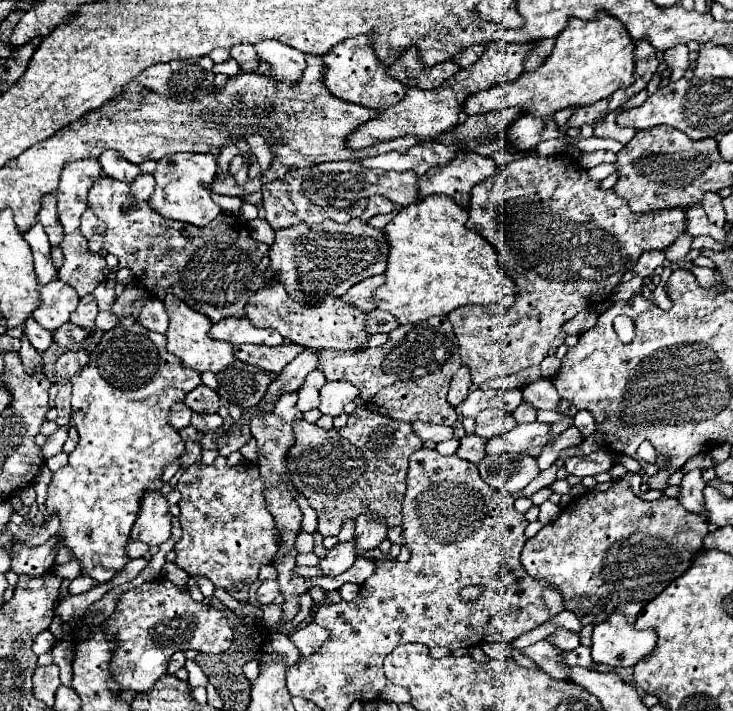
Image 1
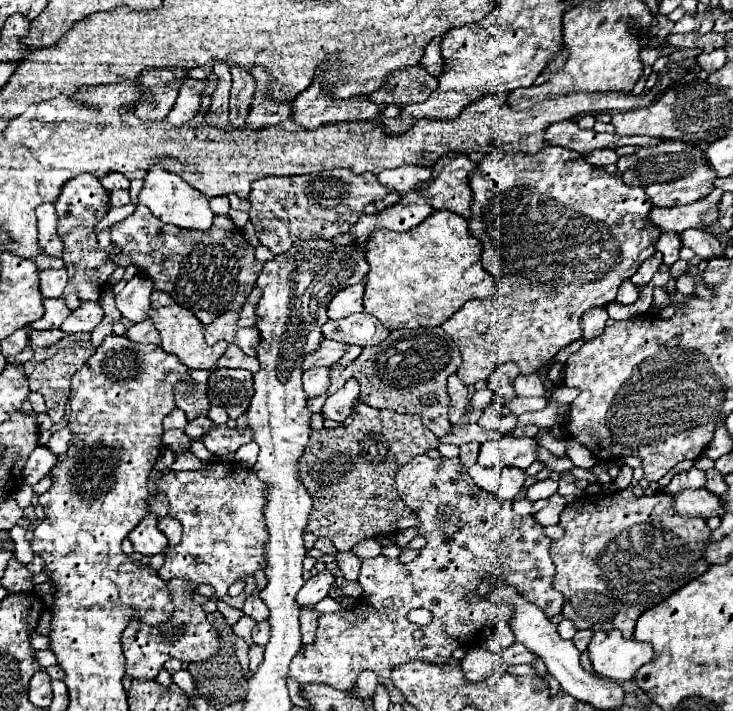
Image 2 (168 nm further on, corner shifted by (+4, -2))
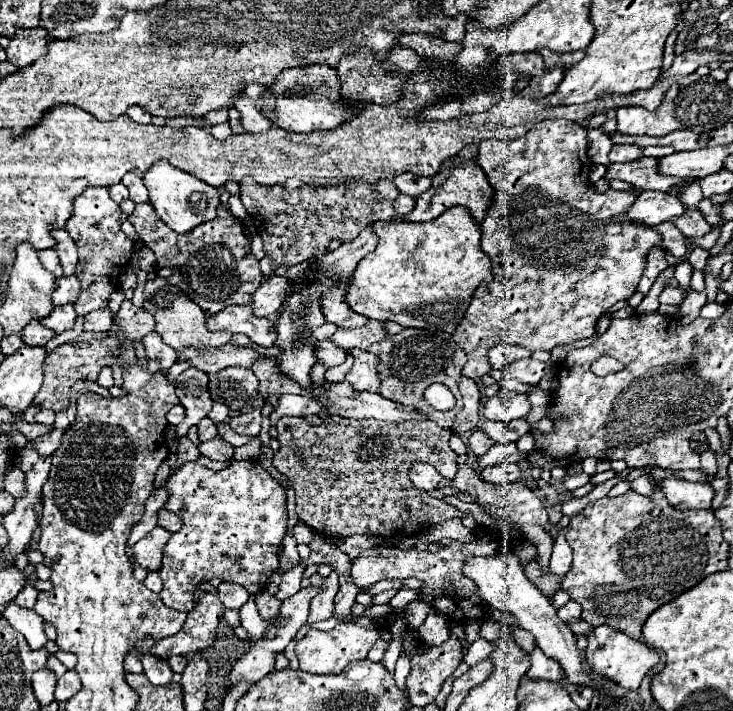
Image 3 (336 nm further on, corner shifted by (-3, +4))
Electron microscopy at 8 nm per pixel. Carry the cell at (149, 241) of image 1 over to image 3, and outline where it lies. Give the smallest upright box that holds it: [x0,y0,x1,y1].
[127,202,263,316]

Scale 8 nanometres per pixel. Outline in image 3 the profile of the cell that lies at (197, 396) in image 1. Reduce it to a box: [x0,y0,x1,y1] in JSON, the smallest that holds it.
[175,368,213,438]

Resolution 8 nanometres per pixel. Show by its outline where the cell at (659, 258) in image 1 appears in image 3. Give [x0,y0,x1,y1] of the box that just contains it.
[639,248,667,294]

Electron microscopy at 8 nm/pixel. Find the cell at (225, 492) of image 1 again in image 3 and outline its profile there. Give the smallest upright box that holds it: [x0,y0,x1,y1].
[159,460,287,612]

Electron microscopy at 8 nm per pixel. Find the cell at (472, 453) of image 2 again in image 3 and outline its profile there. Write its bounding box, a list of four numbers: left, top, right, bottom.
[469,430,493,458]

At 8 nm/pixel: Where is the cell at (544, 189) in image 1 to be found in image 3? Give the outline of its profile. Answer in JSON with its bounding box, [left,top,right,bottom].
[453,120,661,380]

